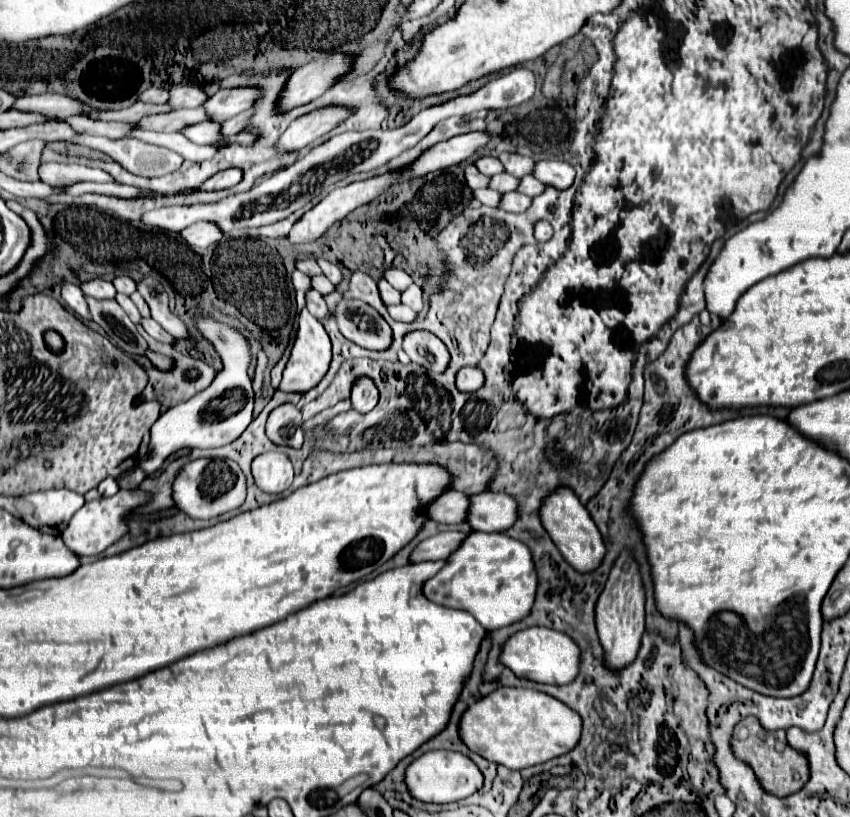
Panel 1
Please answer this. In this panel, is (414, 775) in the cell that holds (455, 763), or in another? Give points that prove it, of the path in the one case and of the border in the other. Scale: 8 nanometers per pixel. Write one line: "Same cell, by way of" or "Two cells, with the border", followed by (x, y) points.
Same cell, by way of (443, 783), (413, 782)

